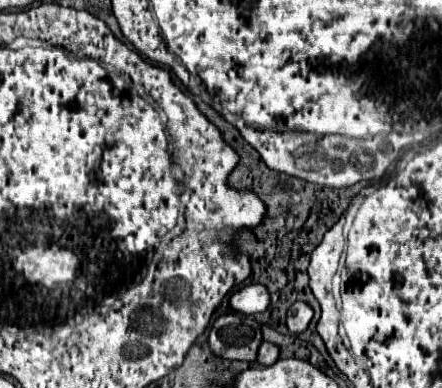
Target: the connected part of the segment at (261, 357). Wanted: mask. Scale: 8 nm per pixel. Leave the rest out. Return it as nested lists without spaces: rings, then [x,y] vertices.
[[[263,341],[261,347],[259,347],[257,361],[261,365],[273,365],[277,359],[279,359],[279,347],[273,345],[273,343],[269,343],[269,341]]]

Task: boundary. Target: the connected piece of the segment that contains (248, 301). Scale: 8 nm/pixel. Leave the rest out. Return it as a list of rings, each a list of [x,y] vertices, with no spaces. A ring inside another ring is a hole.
[[[255,283],[245,285],[243,289],[231,295],[231,307],[237,313],[245,313],[245,315],[261,313],[269,307],[269,291],[265,285],[255,285]]]

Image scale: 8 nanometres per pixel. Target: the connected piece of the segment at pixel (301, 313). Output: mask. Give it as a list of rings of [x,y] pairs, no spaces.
[[[297,301],[287,311],[287,327],[291,333],[301,333],[307,329],[309,321],[313,319],[313,309],[305,301]]]

